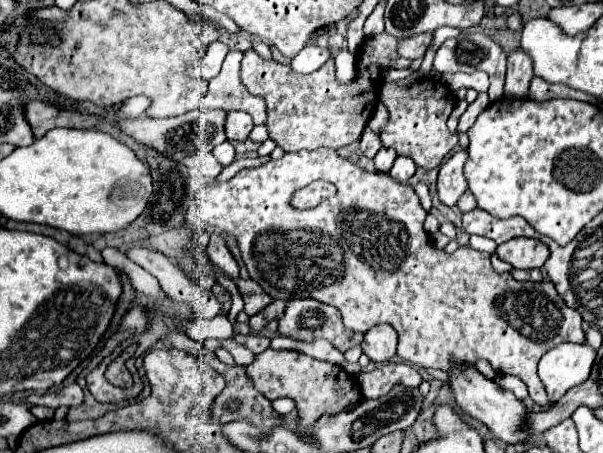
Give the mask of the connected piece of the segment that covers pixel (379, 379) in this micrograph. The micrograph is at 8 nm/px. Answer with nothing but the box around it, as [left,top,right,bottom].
[358,362,422,398]

